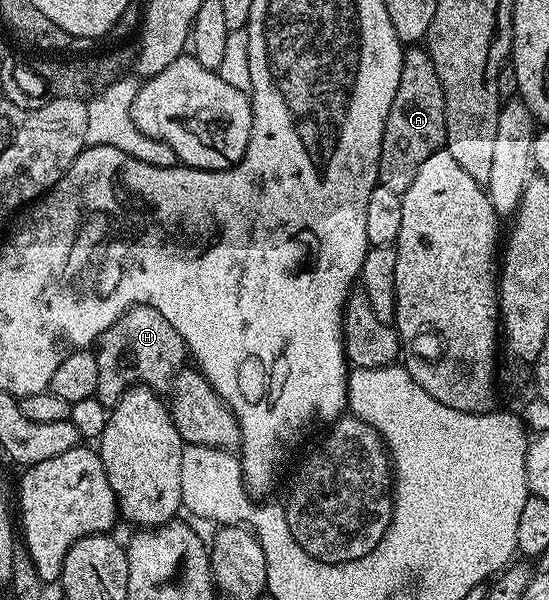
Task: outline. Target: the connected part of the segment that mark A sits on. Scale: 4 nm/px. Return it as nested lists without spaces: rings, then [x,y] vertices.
[[[408,46],[403,52],[397,97],[393,97],[393,105],[385,121],[383,148],[379,158],[379,183],[385,189],[393,189],[393,193],[402,195],[405,189],[409,189],[413,177],[417,177],[417,169],[421,169],[425,157],[440,150],[446,142],[445,101],[437,69],[433,69],[433,61],[422,46]]]

